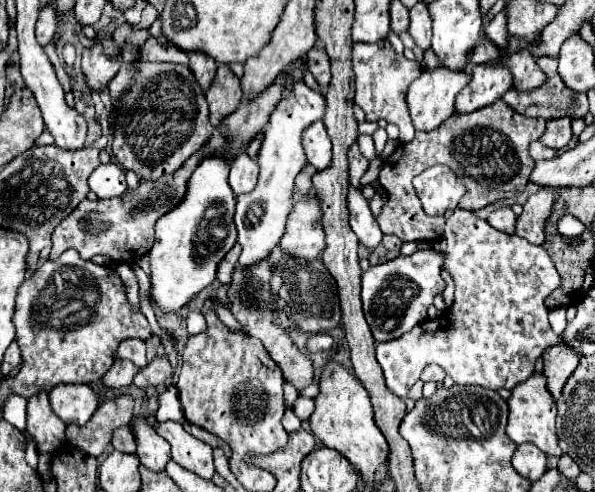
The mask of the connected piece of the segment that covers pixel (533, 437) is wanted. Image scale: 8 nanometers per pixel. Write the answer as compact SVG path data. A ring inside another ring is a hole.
M541 372L531 374L527 382L521 382L511 390L511 396L507 400L509 404L509 424L507 424L507 436L515 444L533 442L549 456L561 456L561 448L557 444L557 432L555 432L555 416L557 416L557 404L551 398L551 392L547 390L547 376Z

